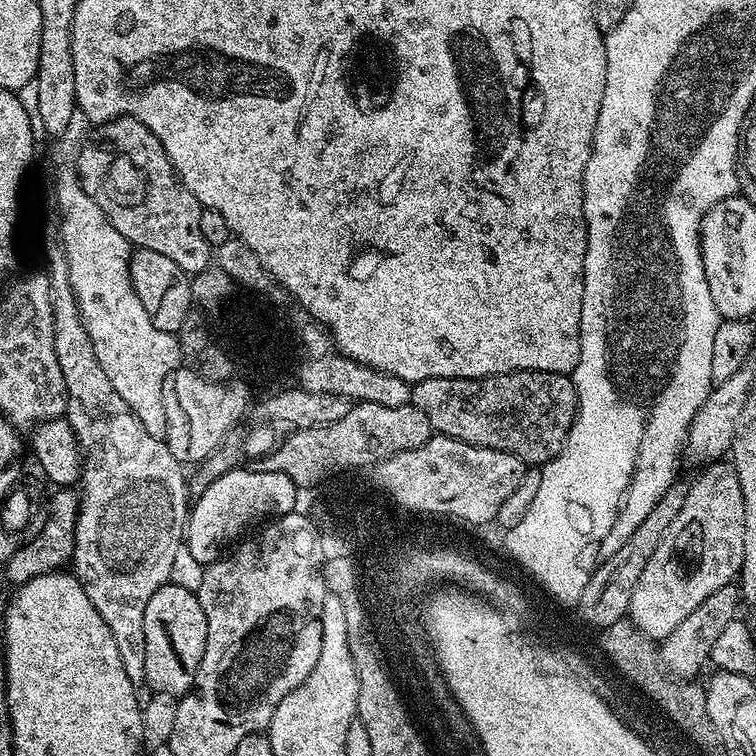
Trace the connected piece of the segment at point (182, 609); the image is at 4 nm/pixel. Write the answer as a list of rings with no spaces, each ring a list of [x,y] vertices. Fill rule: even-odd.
[[[174,583],[163,584],[146,602],[146,684],[152,692],[182,697],[192,688],[206,650],[208,619],[195,592]]]

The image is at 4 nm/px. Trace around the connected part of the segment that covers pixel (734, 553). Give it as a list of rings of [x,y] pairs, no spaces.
[[[712,462],[701,472],[704,473],[696,481],[691,481],[686,502],[682,502],[682,510],[674,514],[670,526],[666,526],[654,549],[654,554],[650,554],[650,562],[646,562],[646,570],[642,570],[640,586],[636,589],[633,600],[633,612],[640,626],[645,632],[661,636],[662,639],[678,630],[679,624],[690,618],[695,608],[705,598],[710,598],[714,590],[733,583],[737,579],[739,568],[744,564],[744,503],[736,470],[731,463]]]

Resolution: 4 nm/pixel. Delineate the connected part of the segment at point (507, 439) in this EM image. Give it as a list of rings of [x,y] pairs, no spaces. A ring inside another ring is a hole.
[[[517,370],[502,376],[482,376],[478,380],[431,376],[412,385],[410,403],[426,414],[426,422],[430,422],[435,433],[448,435],[475,448],[514,454],[528,466],[543,466],[553,460],[562,450],[568,432],[576,423],[576,388],[571,375],[562,372]]]

